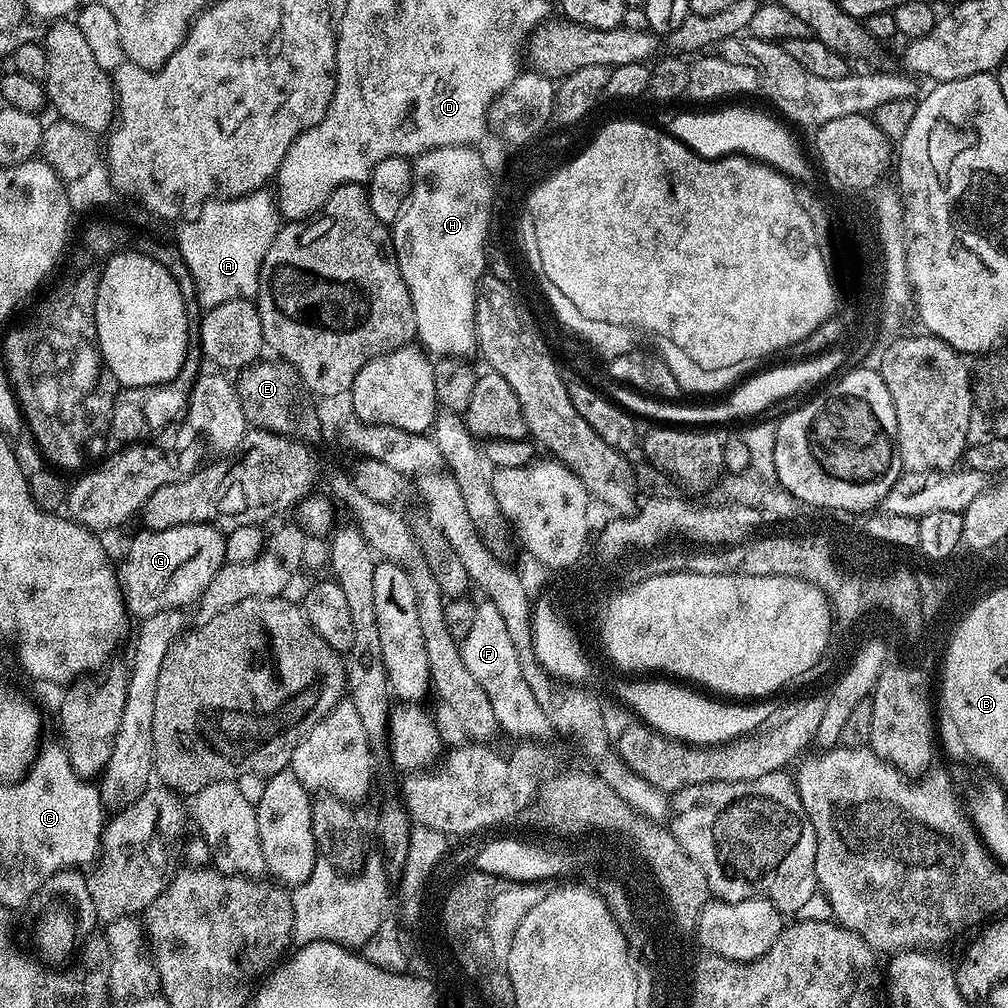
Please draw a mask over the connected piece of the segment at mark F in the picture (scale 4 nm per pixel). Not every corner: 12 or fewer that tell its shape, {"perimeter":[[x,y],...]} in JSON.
{"perimeter":[[481,599],[460,644],[500,732],[549,735],[498,606]]}

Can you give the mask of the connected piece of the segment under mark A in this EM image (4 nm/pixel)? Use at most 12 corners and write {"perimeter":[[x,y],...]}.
{"perimeter":[[271,191],[179,225],[201,309],[252,300],[282,227]]}

